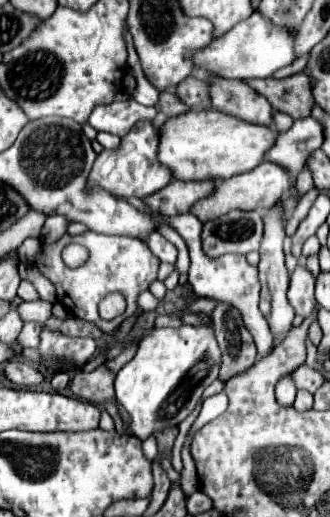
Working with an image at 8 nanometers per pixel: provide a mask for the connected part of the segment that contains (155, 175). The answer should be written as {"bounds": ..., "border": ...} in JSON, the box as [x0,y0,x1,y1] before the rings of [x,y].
{"bounds":[88,122,172,198],"border":[[[138,122],[122,138],[116,150],[102,150],[98,154],[88,176],[88,186],[90,188],[100,186],[102,190],[118,198],[146,198],[154,194],[172,180],[172,172],[156,160],[156,150],[158,150],[158,130],[152,126],[152,122]]]}

